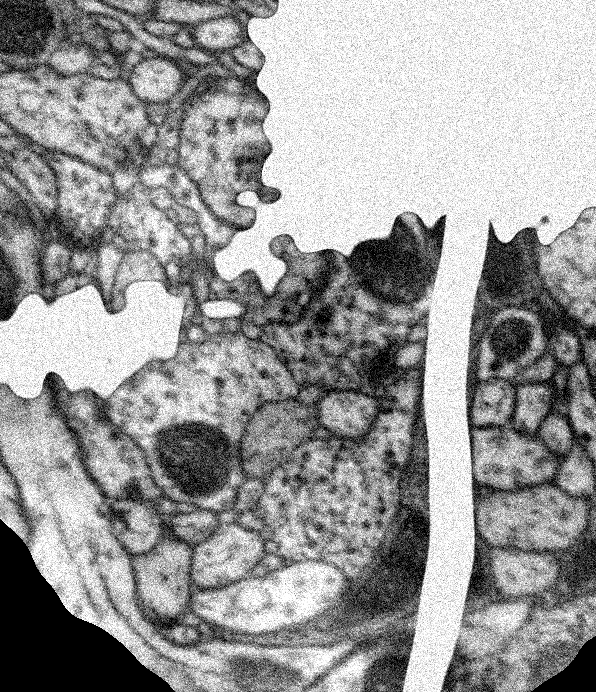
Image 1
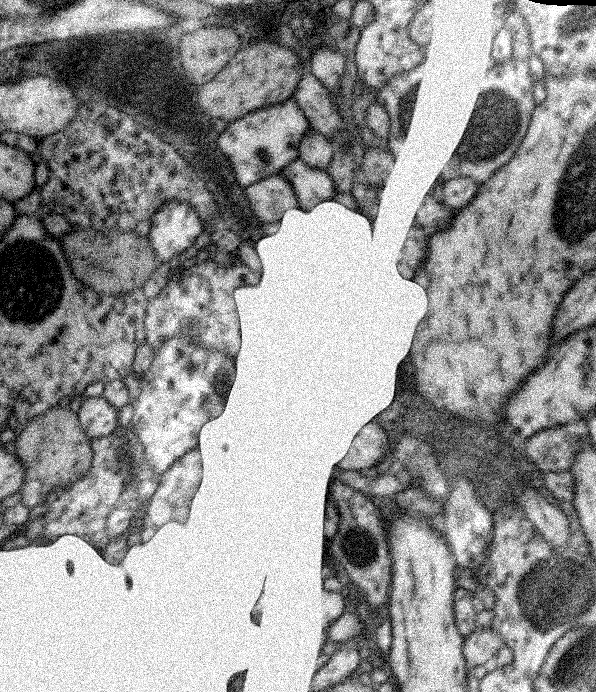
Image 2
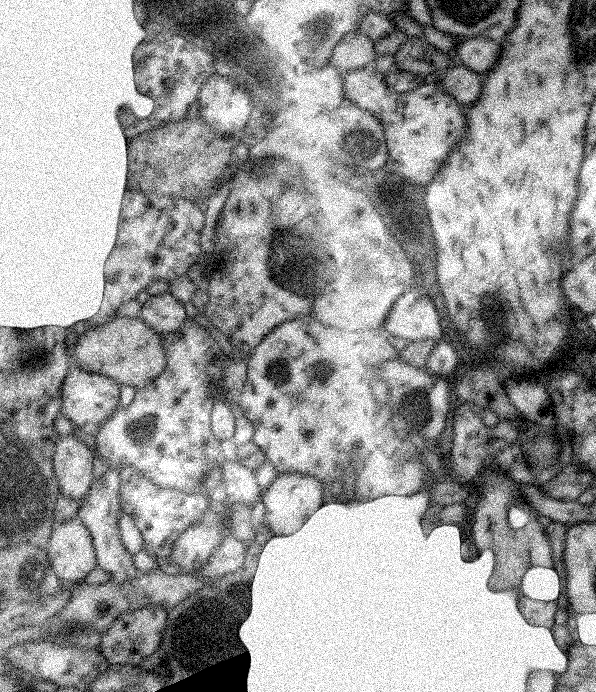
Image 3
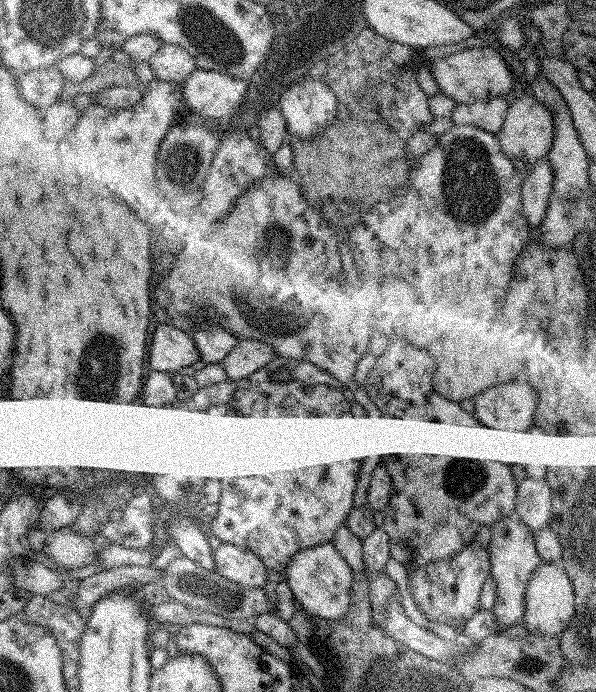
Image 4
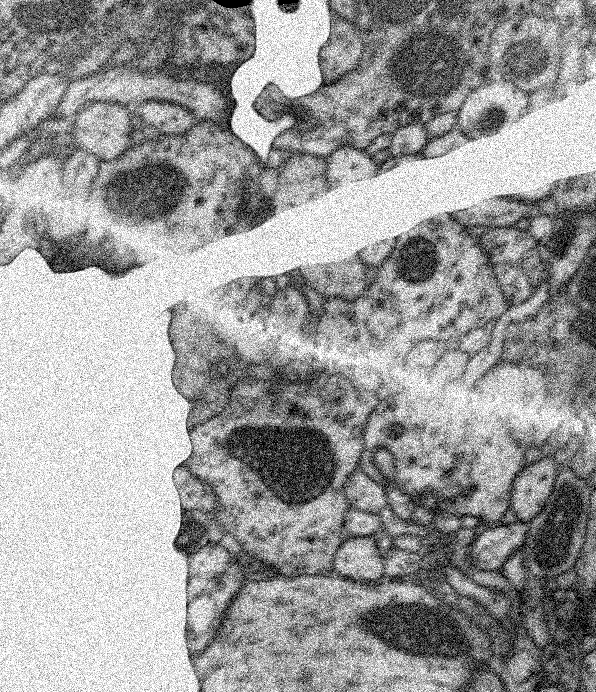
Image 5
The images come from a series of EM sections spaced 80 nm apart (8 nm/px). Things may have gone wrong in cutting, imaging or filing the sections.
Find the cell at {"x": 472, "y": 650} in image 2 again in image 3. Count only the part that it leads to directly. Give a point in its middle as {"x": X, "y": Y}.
{"x": 567, "y": 485}

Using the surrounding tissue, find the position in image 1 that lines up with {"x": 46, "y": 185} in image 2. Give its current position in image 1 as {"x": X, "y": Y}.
{"x": 265, "y": 523}

